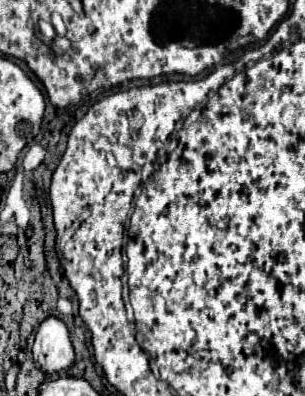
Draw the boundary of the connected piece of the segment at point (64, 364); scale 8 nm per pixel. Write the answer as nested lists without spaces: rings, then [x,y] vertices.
[[[46,317],[34,337],[34,363],[46,375],[70,369],[74,363],[74,347],[68,337],[68,327],[58,317]]]

